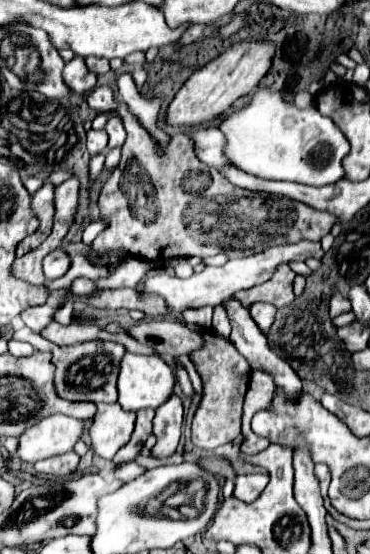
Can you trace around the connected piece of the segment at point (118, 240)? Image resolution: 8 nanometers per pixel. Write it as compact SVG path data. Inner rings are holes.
M108 85L94 87L88 95L88 105L100 113L116 113L126 129L122 159L98 199L100 215L108 217L110 227L92 241L92 265L102 265L104 257L110 253L156 261L158 253L164 259L172 259L190 255L214 256L224 251L233 259L236 255L250 255L274 245L298 243L302 239L320 241L330 233L332 225L338 223L334 215L314 211L294 199L232 187L216 169L204 165L194 155L190 139L184 133L174 135L166 149L158 149L128 107L114 99Z

